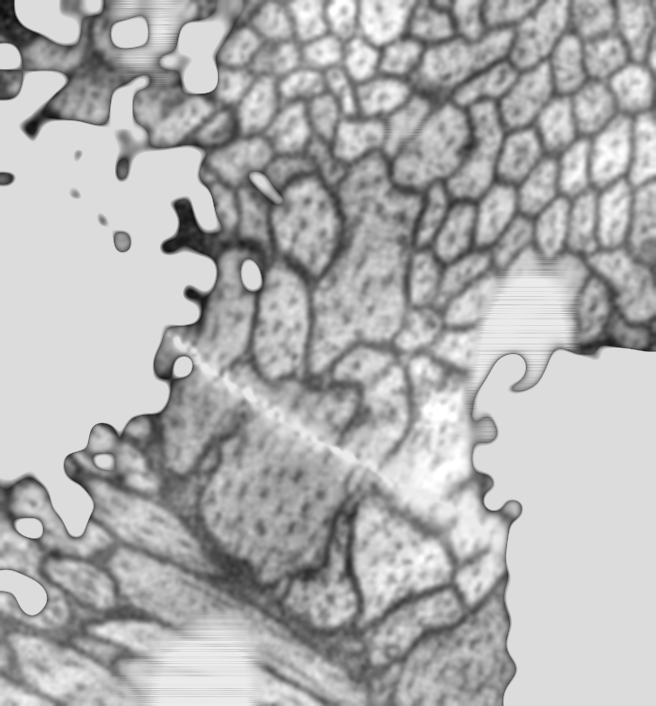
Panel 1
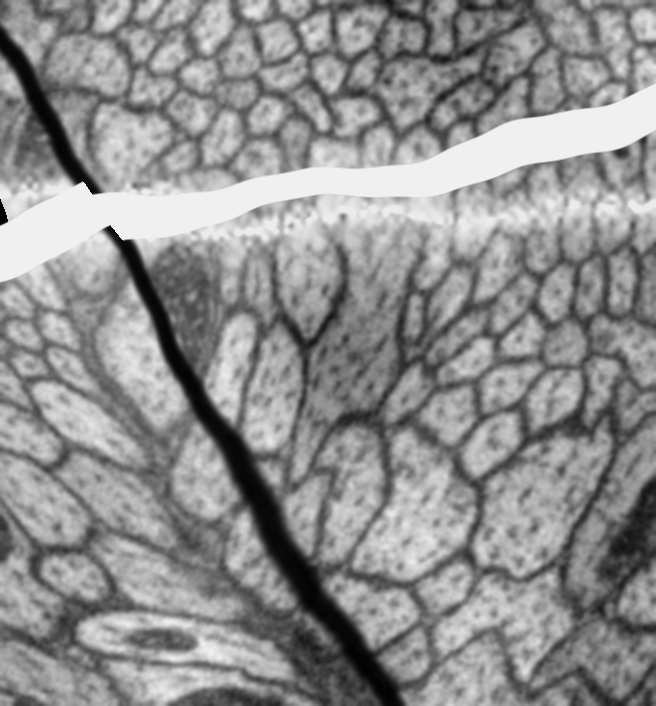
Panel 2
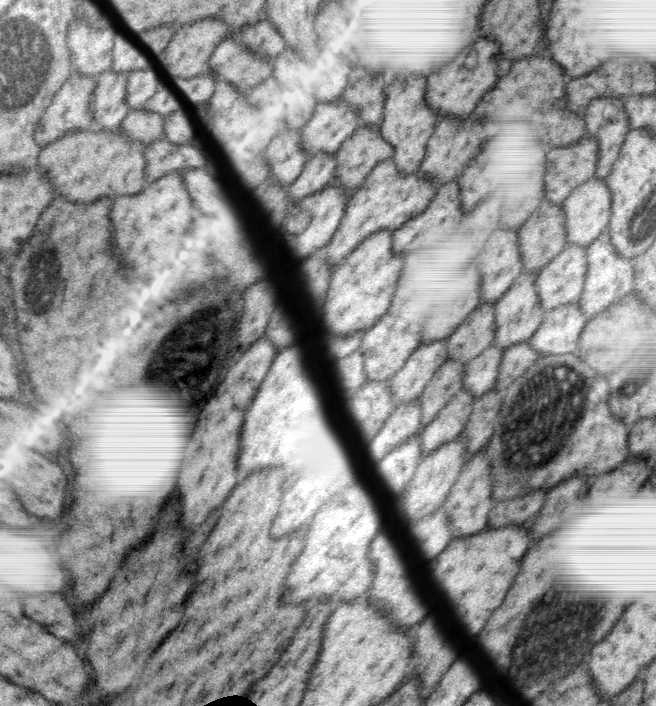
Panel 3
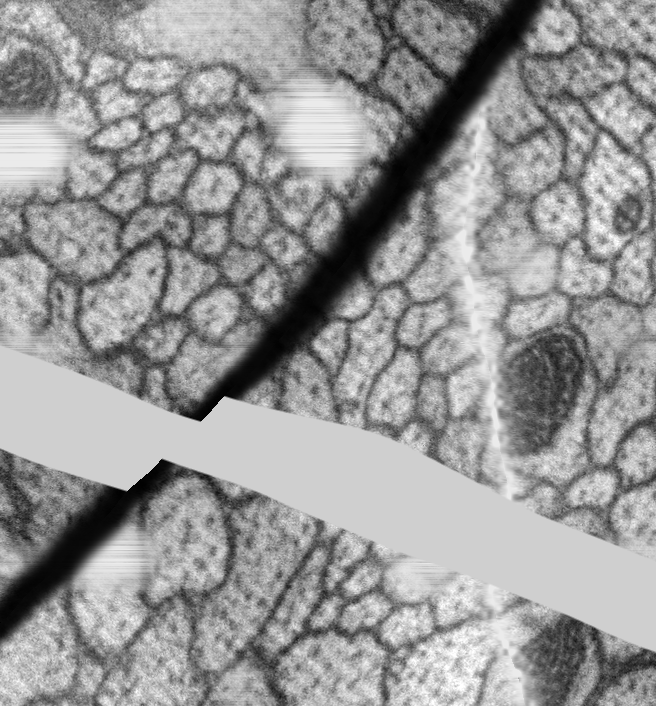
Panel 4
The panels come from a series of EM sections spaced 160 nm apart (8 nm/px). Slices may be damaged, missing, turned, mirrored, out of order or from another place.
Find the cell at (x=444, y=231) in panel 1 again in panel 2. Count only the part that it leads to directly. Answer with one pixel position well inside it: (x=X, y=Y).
(x=445, y=305)

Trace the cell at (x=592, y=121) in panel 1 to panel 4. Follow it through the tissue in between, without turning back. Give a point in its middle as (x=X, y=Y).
(x=510, y=239)

